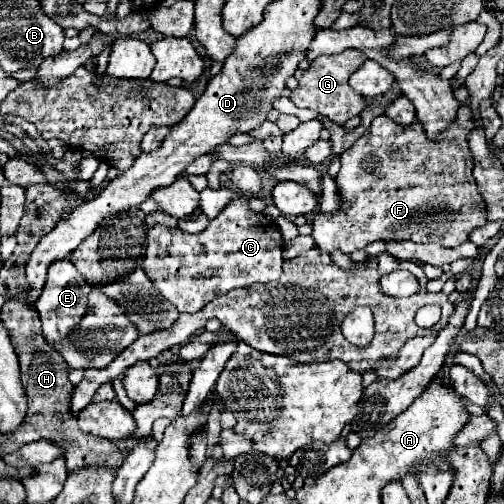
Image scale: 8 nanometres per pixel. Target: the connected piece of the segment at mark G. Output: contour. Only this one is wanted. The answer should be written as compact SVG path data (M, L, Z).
M346 50L338 56L320 56L312 62L310 70L302 74L298 80L298 88L292 92L290 100L298 108L310 108L322 116L328 116L336 124L344 124L348 118L358 116L364 110L364 98L360 98L348 84L348 78L366 62L368 58L362 56L358 50Z

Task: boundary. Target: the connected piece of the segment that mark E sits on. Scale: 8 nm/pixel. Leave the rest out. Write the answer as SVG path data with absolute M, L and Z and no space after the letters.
M62 258L62 260L56 260L54 264L50 264L42 294L38 296L38 300L34 304L40 314L42 334L46 340L50 340L54 344L62 344L74 332L74 328L80 324L80 320L88 312L88 294L90 294L90 286L80 276L80 272L70 262L70 258Z

